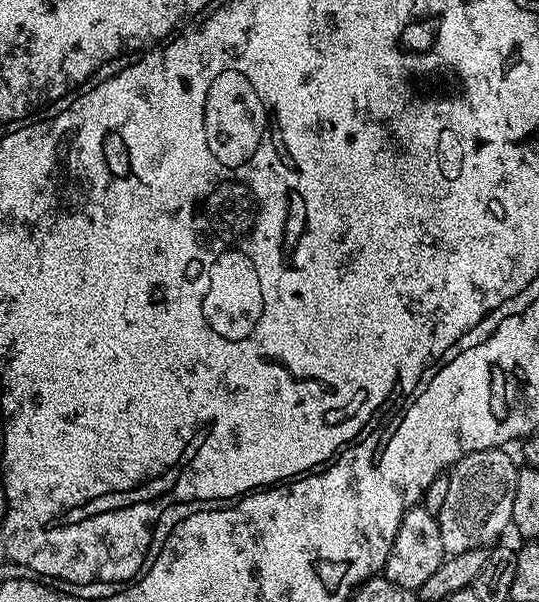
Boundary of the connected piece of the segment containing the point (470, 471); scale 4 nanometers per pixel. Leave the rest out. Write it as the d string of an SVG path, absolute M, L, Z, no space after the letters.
M505 448L479 450L467 454L448 469L447 498L435 513L439 538L443 538L443 550L448 555L463 554L463 550L489 548L500 541L497 539L505 531L510 531L519 464L507 453Z

